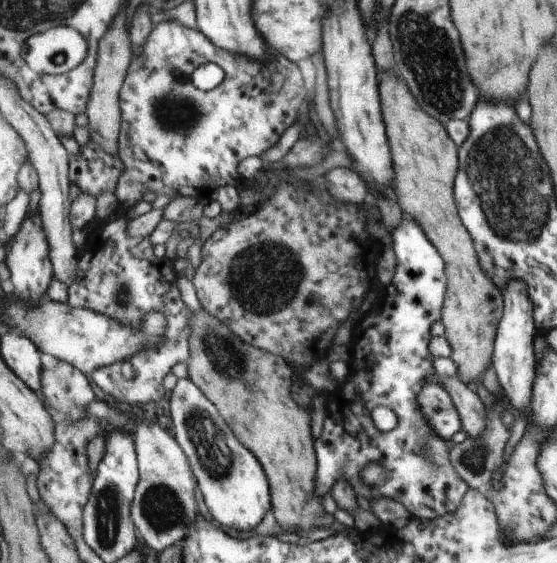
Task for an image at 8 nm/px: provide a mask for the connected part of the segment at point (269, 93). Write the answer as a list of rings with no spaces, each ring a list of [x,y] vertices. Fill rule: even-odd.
[[[178,20],[159,22],[142,50],[132,58],[120,93],[122,130],[119,155],[126,163],[126,170],[115,191],[119,208],[133,207],[143,199],[143,193],[151,189],[156,195],[169,195],[171,199],[193,197],[200,203],[213,199],[229,203],[231,199],[231,207],[236,207],[233,212],[237,212],[242,206],[241,177],[237,171],[239,163],[253,155],[260,158],[277,145],[281,135],[295,125],[305,97],[307,89],[299,65],[281,53],[271,55],[268,62],[255,61],[245,54],[219,47],[201,30],[185,27]],[[205,62],[216,63],[225,73],[224,80],[209,91],[195,88],[190,80],[191,73]]]

